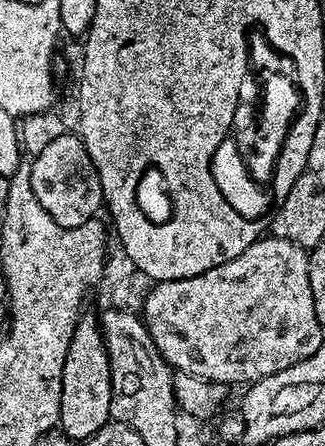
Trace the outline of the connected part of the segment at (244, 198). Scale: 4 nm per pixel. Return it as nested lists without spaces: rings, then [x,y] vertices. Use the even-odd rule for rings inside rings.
[[[243,78],[237,88],[237,98],[233,106],[233,114],[227,124],[227,144],[239,144],[239,152],[243,152],[243,160],[247,164],[207,164],[207,176],[211,178],[213,186],[219,192],[219,184],[227,184],[227,200],[239,210],[239,214],[251,216],[251,218],[271,218],[279,213],[279,207],[285,202],[287,197],[281,194],[281,190],[293,190],[294,182],[289,182],[289,178],[259,178],[251,170],[251,158],[259,150],[259,134],[287,134],[287,130],[277,130],[277,126],[271,126],[269,132],[263,130],[263,118],[265,118],[265,106],[267,106],[267,86],[263,78]]]

